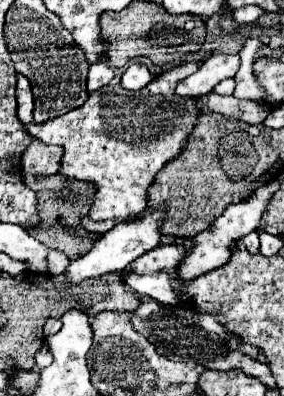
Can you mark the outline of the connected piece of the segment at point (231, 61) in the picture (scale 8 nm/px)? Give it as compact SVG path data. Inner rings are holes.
M224 54L208 56L206 62L198 68L198 72L190 74L188 78L176 84L176 92L182 98L200 98L204 94L210 94L218 82L234 78L238 68L240 68L240 56L224 56Z

